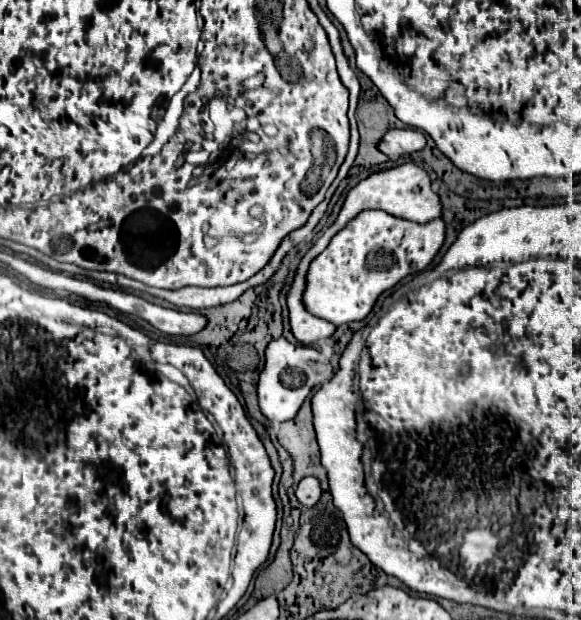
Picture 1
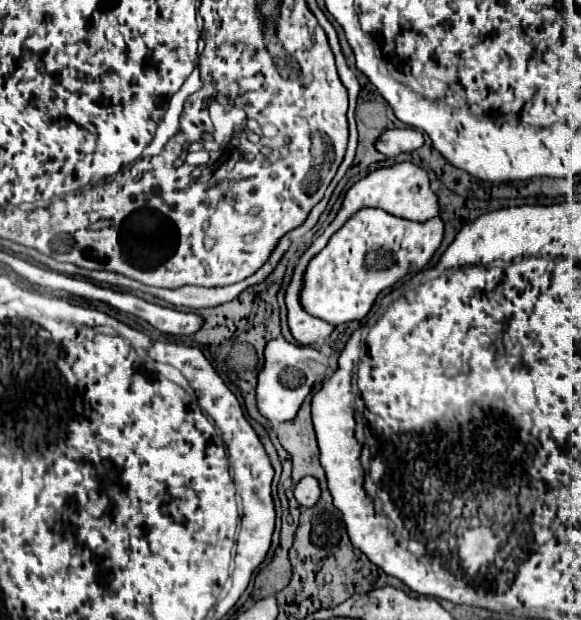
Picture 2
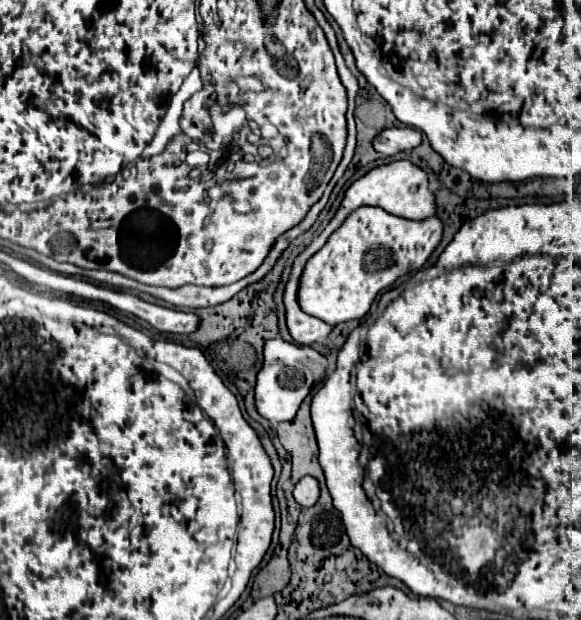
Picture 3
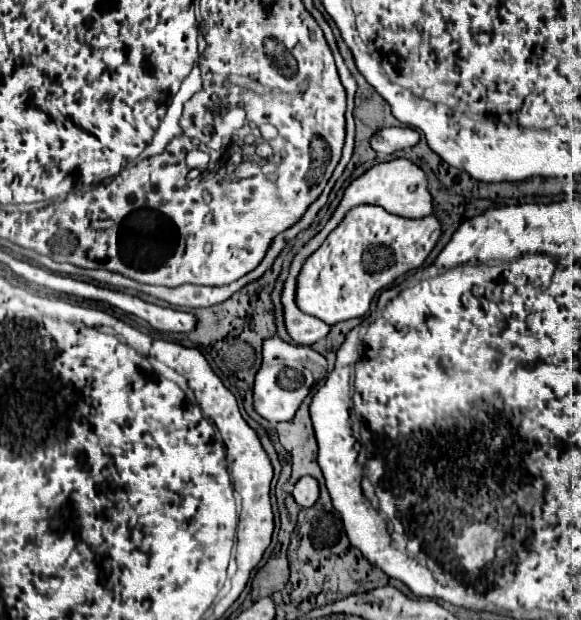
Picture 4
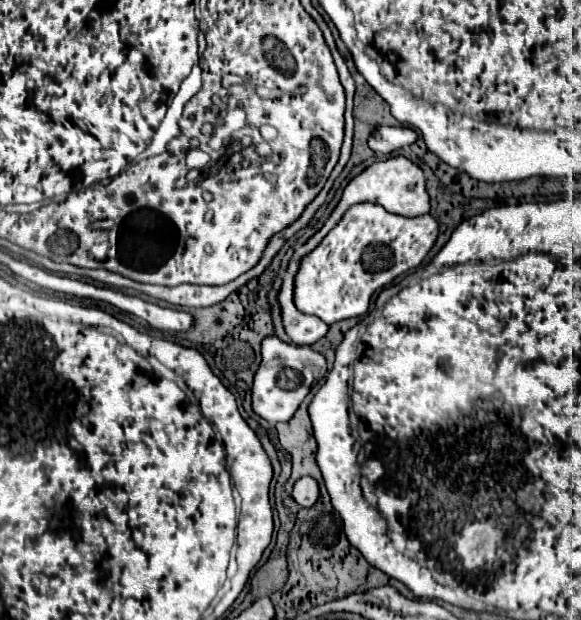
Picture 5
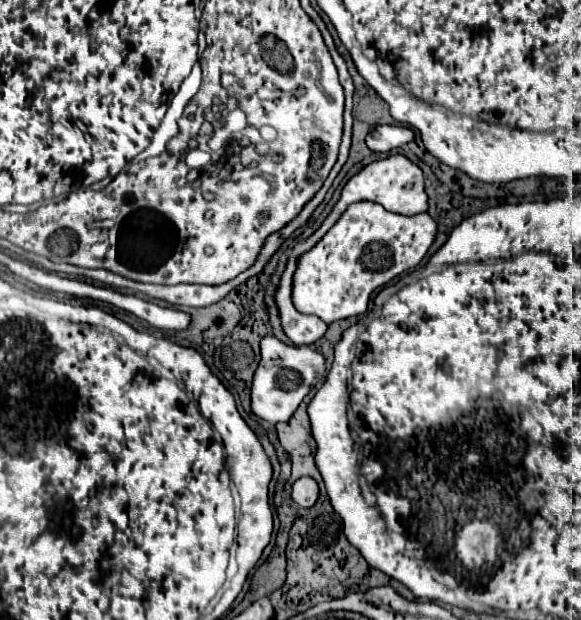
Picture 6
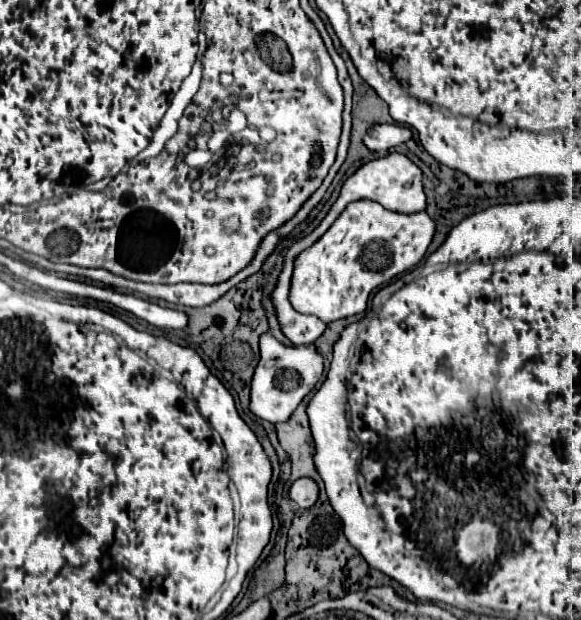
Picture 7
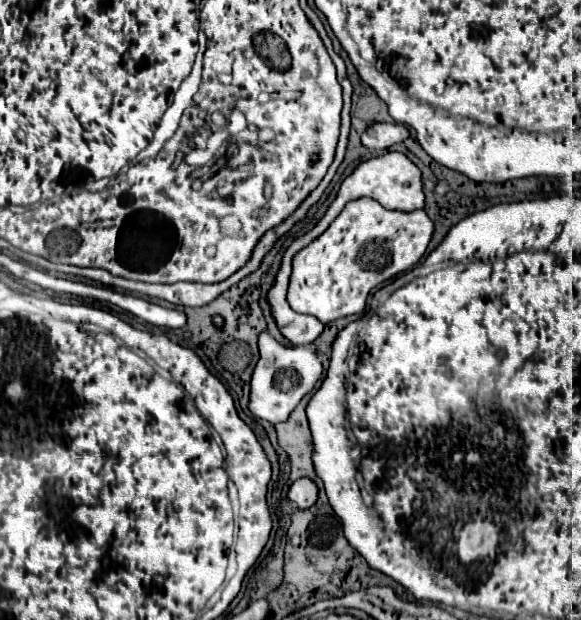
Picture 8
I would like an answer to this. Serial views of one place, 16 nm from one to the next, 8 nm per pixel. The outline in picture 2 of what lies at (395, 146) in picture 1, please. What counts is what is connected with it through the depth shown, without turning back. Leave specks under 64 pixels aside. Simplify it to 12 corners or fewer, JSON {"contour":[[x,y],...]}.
{"contour":[[412,128],[386,130],[376,142],[388,158],[424,146],[424,134]]}

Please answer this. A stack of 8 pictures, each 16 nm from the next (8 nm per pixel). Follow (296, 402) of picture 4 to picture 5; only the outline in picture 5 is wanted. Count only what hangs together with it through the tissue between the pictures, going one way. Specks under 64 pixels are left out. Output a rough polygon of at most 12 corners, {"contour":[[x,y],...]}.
{"contour":[[262,340],[252,408],[270,424],[290,420],[326,378],[310,346]]}

